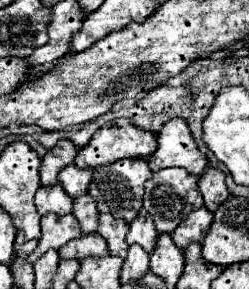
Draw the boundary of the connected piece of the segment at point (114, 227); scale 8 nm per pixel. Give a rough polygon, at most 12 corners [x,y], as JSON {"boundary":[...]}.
{"boundary":[[99,216],[97,232],[107,240],[111,256],[127,256],[129,224]]}

